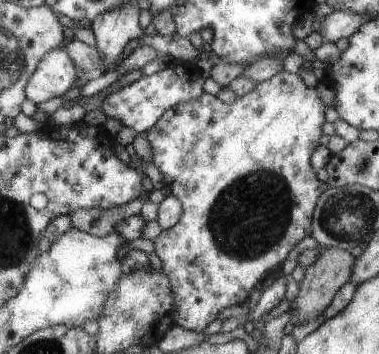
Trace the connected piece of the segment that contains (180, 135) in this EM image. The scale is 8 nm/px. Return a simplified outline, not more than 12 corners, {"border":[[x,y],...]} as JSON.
{"border":[[279,72],[144,133],[201,332],[312,235],[324,103]]}

